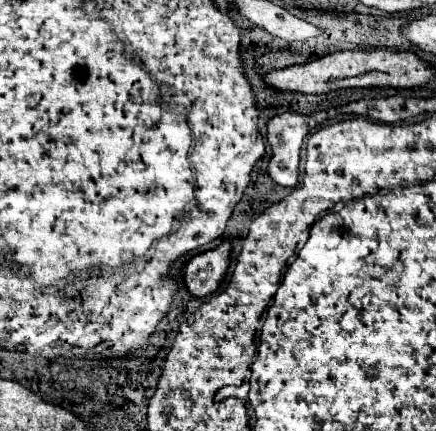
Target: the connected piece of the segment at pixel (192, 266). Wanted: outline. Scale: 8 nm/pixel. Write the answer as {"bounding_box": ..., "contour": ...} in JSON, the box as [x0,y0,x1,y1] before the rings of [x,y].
{"bounding_box":[183,243,231,299],"contour":[[[223,243],[217,249],[195,255],[183,265],[185,287],[193,297],[203,299],[219,287],[229,265],[229,251],[231,245]]]}

